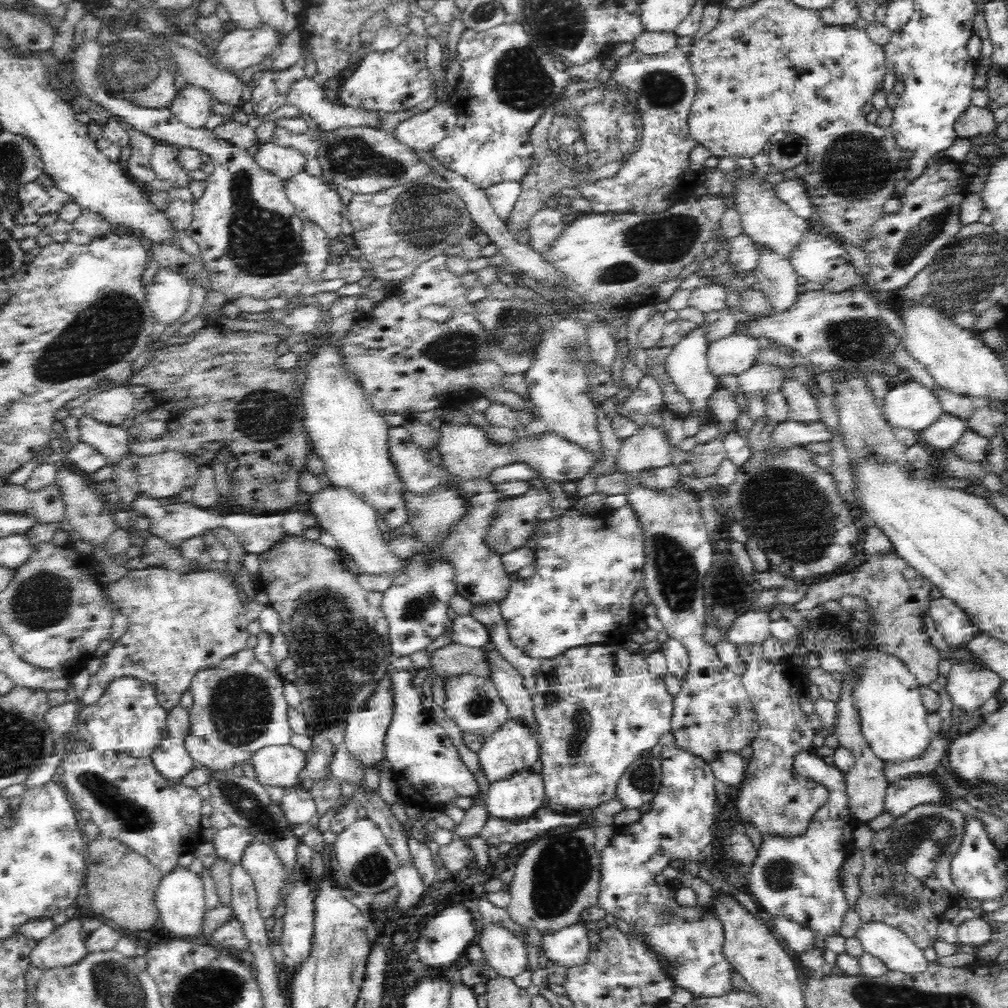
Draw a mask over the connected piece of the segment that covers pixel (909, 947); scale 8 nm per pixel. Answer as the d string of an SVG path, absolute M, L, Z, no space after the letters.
M864 922L855 934L864 952L879 958L889 968L904 974L917 974L929 965L924 951L904 931L885 922Z

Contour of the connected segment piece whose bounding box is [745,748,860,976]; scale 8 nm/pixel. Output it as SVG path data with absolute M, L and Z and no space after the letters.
M815 749L796 756L796 771L828 789L828 804L824 804L824 808L818 810L804 836L792 840L762 840L757 857L746 874L748 884L745 890L759 909L769 912L774 917L785 916L817 932L817 947L812 952L797 954L797 963L800 969L805 968L808 973L820 976L835 971L823 957L824 940L830 934L839 934L844 914L853 909L843 892L841 870L843 862L856 850L853 833L860 823L849 813L844 773L827 764L817 755Z

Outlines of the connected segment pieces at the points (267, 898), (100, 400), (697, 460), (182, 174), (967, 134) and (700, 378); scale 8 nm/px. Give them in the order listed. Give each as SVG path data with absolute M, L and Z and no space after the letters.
M256 840L244 848L241 865L252 877L261 915L265 919L270 918L280 902L286 869L272 847Z
M122 384L100 391L86 401L82 409L85 416L110 426L120 426L134 409L136 398L131 389Z
M714 437L710 442L696 445L689 451L682 451L674 446L671 459L676 466L688 462L695 468L694 476L704 477L715 474L720 463L727 458L725 444L720 438Z
M158 142L153 148L150 162L152 170L160 180L172 182L176 189L188 189L190 186L190 176L188 171L180 166L176 158L176 148L174 146Z
M970 105L955 122L955 131L960 138L974 138L980 134L994 134L996 120L994 113L987 107Z
M696 326L694 331L686 334L681 342L674 346L674 352L668 356L665 364L665 369L672 382L691 403L691 414L682 418L682 420L684 421L685 435L692 437L700 430L700 426L706 424L704 416L708 412L710 396L721 387L717 379L712 377L710 371L708 371L707 349L710 345L706 344L706 331Z

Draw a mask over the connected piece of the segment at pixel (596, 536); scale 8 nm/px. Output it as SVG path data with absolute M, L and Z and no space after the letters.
M628 505L611 511L603 511L599 516L587 516L584 513L569 508L557 519L551 521L540 521L536 525L535 533L532 536L535 539L536 552L536 568L533 576L527 579L519 578L517 581L511 581L508 594L505 599L500 602L500 610L502 618L506 623L506 628L509 632L510 641L512 644L522 651L525 655L532 657L535 660L551 659L555 656L560 656L568 652L568 649L573 649L579 646L586 646L591 644L599 645L620 645L626 639L627 635L637 629L638 621L635 617L633 607L631 606L631 598L635 592L642 587L644 580L643 566L645 562L644 551L644 533L642 527L634 515L634 511Z

